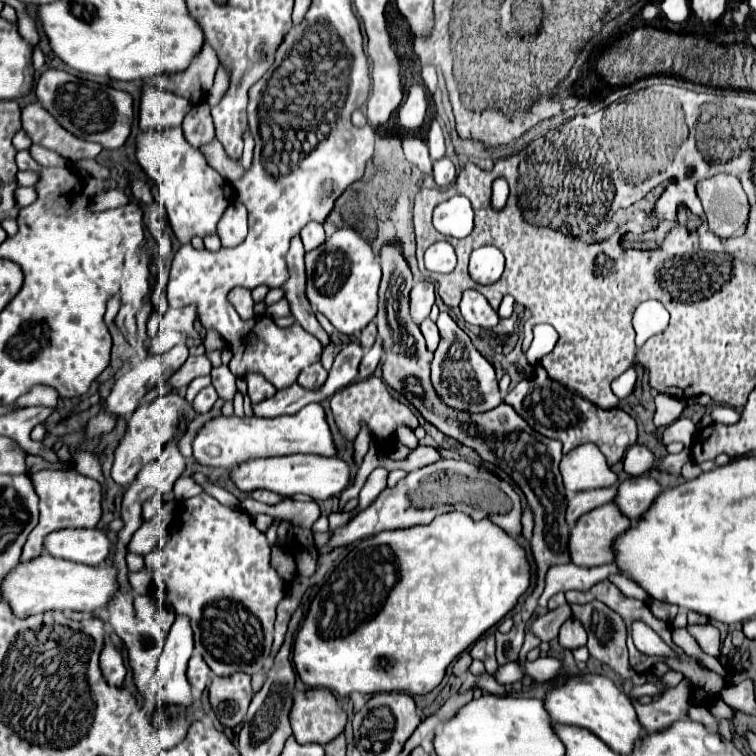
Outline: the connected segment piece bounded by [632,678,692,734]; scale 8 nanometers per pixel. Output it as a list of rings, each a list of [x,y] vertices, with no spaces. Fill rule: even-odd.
[[[684,678],[676,688],[668,688],[664,696],[658,700],[652,700],[650,704],[640,704],[634,700],[634,710],[638,716],[638,722],[646,734],[654,734],[666,726],[670,726],[676,720],[688,718],[688,696],[690,696],[692,684],[688,678]]]

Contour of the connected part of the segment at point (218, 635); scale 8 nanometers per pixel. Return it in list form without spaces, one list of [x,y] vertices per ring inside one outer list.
[[[200,494],[178,502],[178,518],[171,529],[170,540],[166,540],[160,550],[144,556],[145,566],[152,574],[153,598],[160,606],[170,606],[176,614],[190,618],[194,648],[218,676],[228,676],[232,672],[258,674],[270,658],[276,606],[286,594],[286,584],[270,566],[270,550],[270,542],[254,528],[248,514],[230,510],[212,496]]]

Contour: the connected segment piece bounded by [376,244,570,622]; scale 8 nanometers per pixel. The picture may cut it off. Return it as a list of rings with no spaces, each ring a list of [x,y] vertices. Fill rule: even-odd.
[[[388,244],[382,248],[380,254],[380,266],[382,266],[382,282],[380,282],[380,304],[378,304],[378,334],[384,340],[384,382],[408,398],[410,404],[418,408],[418,412],[434,424],[442,434],[458,440],[464,446],[470,446],[478,452],[478,456],[484,462],[490,462],[498,466],[502,472],[506,472],[524,492],[526,502],[534,514],[534,536],[530,540],[532,556],[536,565],[535,588],[533,593],[526,596],[526,602],[521,610],[522,619],[527,622],[536,607],[538,599],[545,586],[546,570],[556,564],[568,564],[568,524],[564,520],[566,504],[564,504],[564,484],[558,470],[560,458],[562,458],[562,444],[558,440],[550,440],[538,432],[534,432],[512,406],[500,404],[494,410],[488,410],[484,414],[468,414],[462,410],[452,410],[450,406],[444,406],[440,402],[440,396],[436,394],[432,382],[430,382],[430,362],[432,352],[424,346],[424,336],[420,328],[410,320],[408,316],[408,294],[412,288],[412,272],[402,258],[402,252],[398,244]]]

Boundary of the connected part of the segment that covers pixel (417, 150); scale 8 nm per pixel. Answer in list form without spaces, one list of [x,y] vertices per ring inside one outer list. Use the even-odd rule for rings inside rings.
[[[406,136],[406,138],[402,138],[402,148],[404,148],[406,158],[412,164],[416,164],[424,174],[432,174],[432,160],[428,156],[426,142],[422,142],[420,138],[414,138],[414,136]]]

